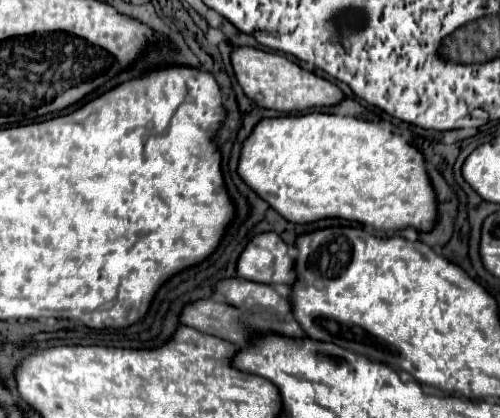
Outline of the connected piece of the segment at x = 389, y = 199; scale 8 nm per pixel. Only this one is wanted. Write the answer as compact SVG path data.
M312 111L294 117L262 119L242 143L238 175L260 199L294 223L340 217L362 225L374 225L382 231L402 227L430 231L436 219L436 197L426 175L422 153L400 135L358 117Z

